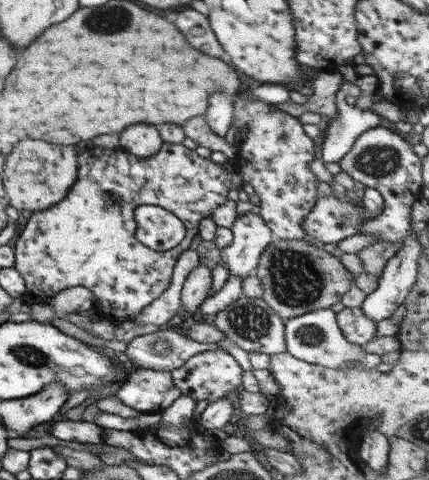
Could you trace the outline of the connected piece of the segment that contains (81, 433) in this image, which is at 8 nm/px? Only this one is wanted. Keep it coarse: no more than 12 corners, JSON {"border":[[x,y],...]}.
{"border":[[56,418],[50,435],[63,441],[104,443],[93,422]]}

